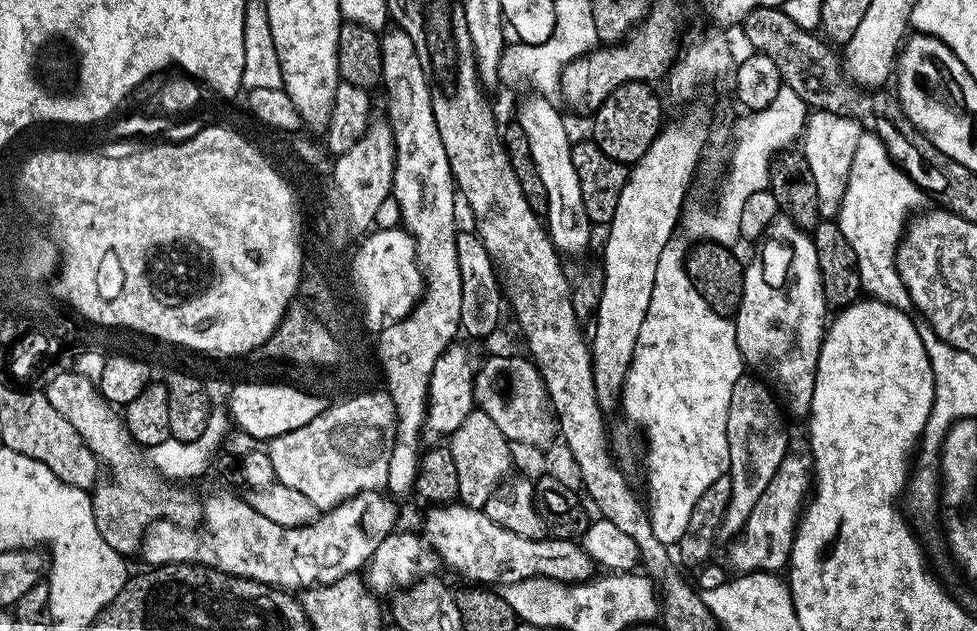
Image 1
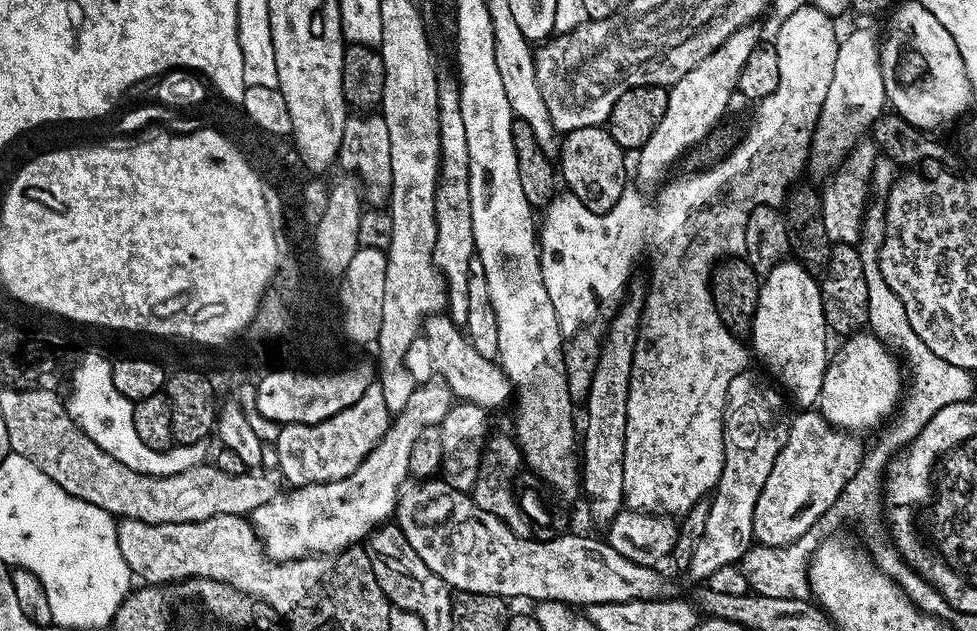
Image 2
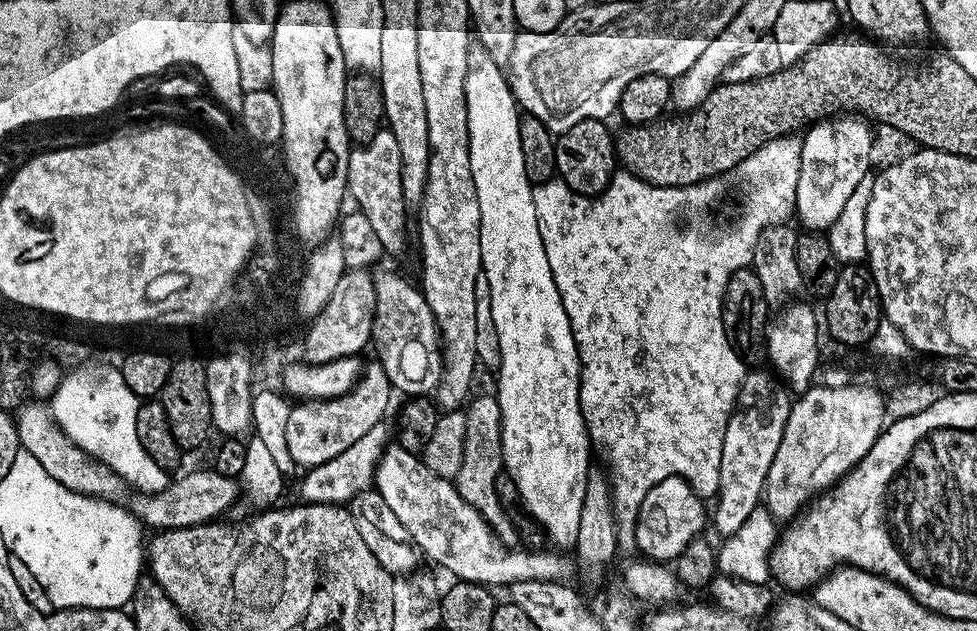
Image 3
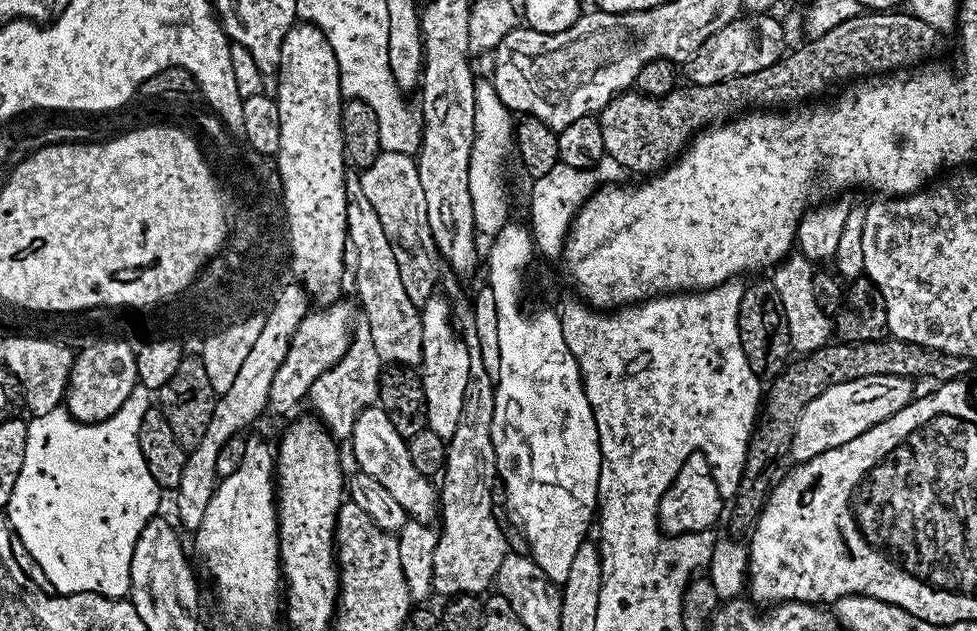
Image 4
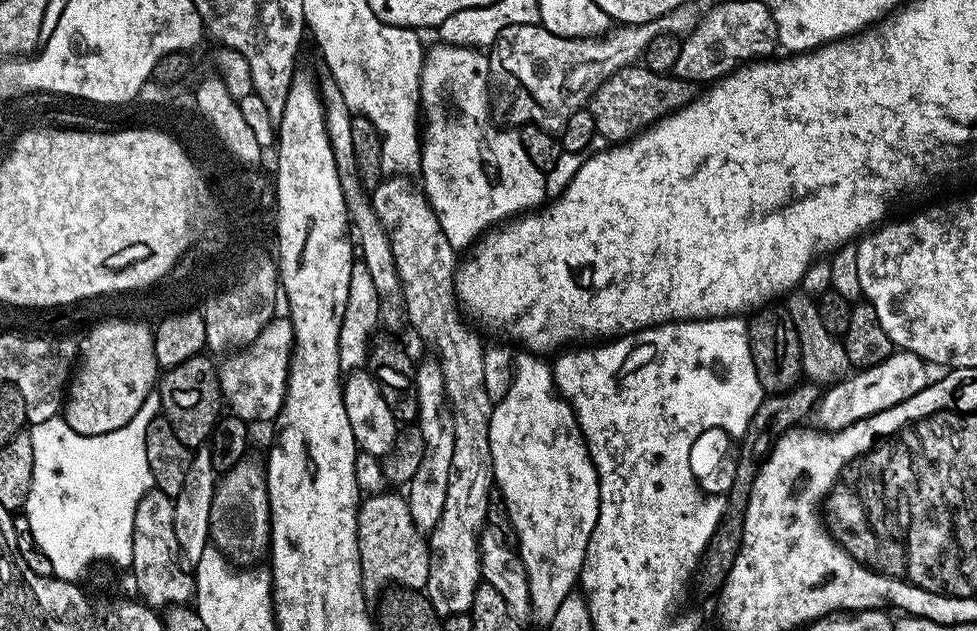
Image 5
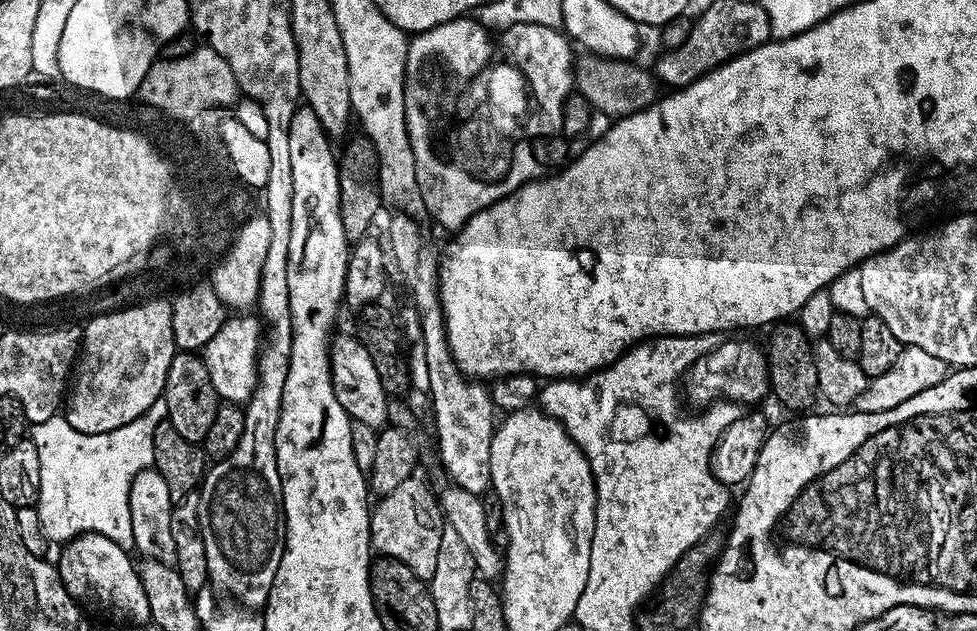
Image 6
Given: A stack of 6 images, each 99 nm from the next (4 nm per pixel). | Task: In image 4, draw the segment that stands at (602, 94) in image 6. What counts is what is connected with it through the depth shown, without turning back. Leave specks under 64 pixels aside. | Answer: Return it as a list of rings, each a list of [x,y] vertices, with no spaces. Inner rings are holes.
[[[872,10],[867,14],[846,18],[842,22],[838,22],[838,26],[834,26],[834,30],[826,30],[826,34],[805,39],[799,46],[791,49],[793,52],[789,56],[781,55],[770,66],[766,66],[754,74],[735,76],[713,84],[677,86],[671,92],[664,93],[663,96],[645,96],[644,93],[635,90],[620,92],[612,97],[609,104],[598,114],[607,159],[609,161],[612,159],[614,163],[621,164],[622,167],[629,168],[632,172],[655,174],[677,159],[697,132],[723,121],[741,110],[748,110],[753,106],[796,106],[807,101],[804,100],[807,96],[816,96],[819,92],[826,91],[831,84],[838,83],[839,80],[852,82],[857,78],[871,77],[873,74],[888,74],[893,70],[900,70],[905,66],[912,66],[923,61],[927,57],[924,55],[936,48],[937,29],[922,22],[922,18],[912,15],[911,11],[900,11]]]

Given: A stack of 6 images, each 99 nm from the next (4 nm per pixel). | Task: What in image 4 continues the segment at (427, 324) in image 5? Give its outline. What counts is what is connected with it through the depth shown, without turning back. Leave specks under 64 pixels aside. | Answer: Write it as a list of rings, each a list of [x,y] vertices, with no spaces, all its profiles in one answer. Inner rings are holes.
[[[381,151],[368,168],[360,172],[362,190],[374,205],[378,219],[398,262],[399,277],[407,297],[422,306],[437,291],[440,284],[442,257],[430,230],[430,218],[426,212],[426,193],[422,190],[422,178],[417,161],[406,154]],[[456,304],[454,308],[454,316],[458,321],[458,331],[461,336],[464,337],[466,346],[470,350],[470,382],[466,386],[466,402],[462,402],[462,418],[458,418],[458,430],[454,430],[452,439],[447,441],[446,455],[444,457],[444,470],[442,473],[442,479],[444,479],[444,488],[439,489],[438,502],[442,507],[442,516],[444,512],[444,525],[439,525],[439,536],[437,538],[437,548],[434,550],[433,560],[433,580],[432,591],[436,596],[444,596],[443,598],[451,598],[454,596],[470,596],[473,594],[484,594],[493,587],[496,575],[498,574],[498,566],[502,566],[502,558],[509,553],[508,543],[506,538],[502,534],[500,524],[496,521],[496,515],[492,509],[492,489],[497,487],[498,473],[496,470],[496,455],[494,454],[494,442],[492,441],[492,435],[490,434],[490,426],[494,422],[494,394],[496,393],[494,387],[494,377],[486,370],[486,366],[482,366],[482,358],[480,357],[480,347],[478,347],[478,330],[476,329],[476,319],[472,317],[473,305],[468,304]]]

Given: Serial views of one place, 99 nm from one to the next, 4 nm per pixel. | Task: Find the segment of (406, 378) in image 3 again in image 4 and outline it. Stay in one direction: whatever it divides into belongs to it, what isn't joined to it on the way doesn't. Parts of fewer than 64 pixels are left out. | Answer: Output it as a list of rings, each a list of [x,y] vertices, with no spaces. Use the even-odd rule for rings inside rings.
[[[345,171],[346,186],[346,226],[348,241],[353,244],[358,255],[358,270],[354,273],[356,290],[362,304],[362,314],[370,325],[374,347],[381,363],[394,366],[415,367],[422,358],[422,322],[420,308],[411,302],[403,289],[402,278],[399,277],[398,262],[395,261],[394,250],[387,241],[382,221],[371,204],[370,198],[362,190],[360,172]]]

